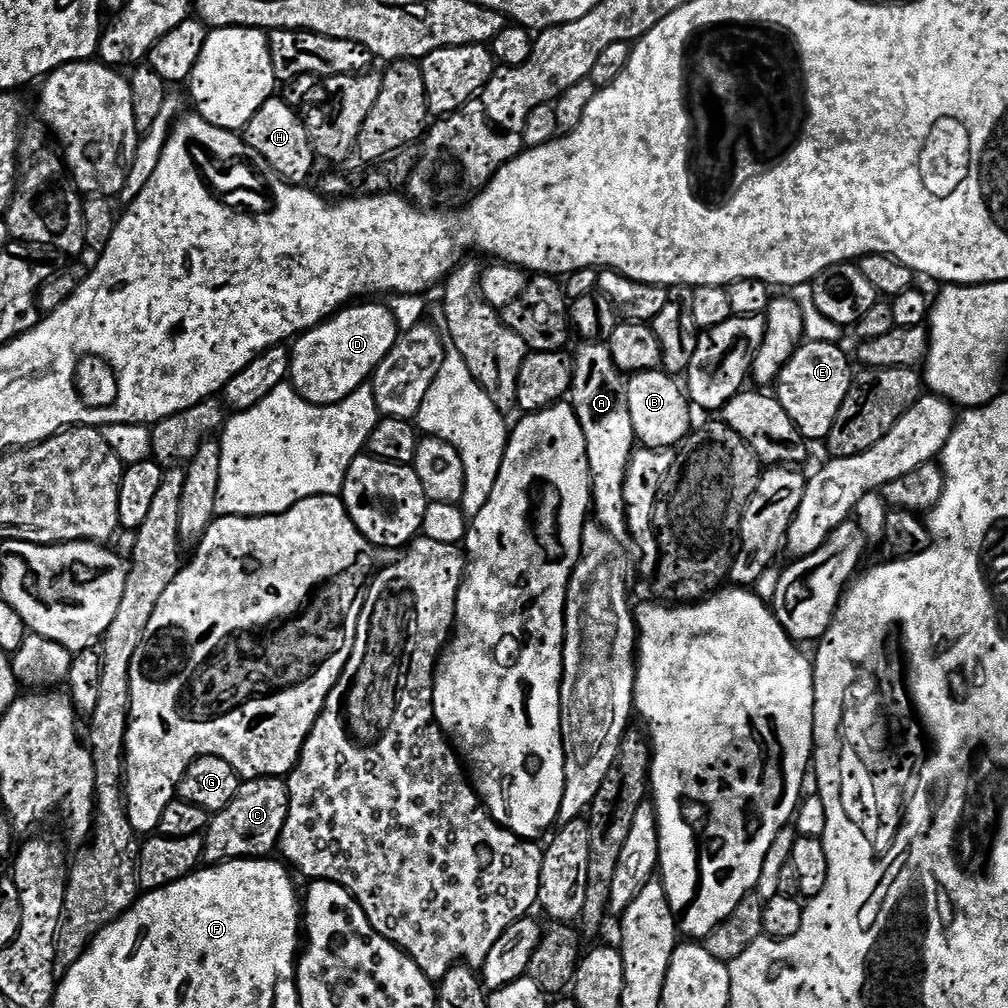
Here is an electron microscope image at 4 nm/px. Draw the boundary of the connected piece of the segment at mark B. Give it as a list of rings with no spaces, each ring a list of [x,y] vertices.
[[[663,370],[634,372],[627,377],[628,393],[626,402],[630,406],[630,422],[634,422],[637,441],[646,448],[675,449],[687,441],[693,431],[692,412],[688,393],[675,375]]]

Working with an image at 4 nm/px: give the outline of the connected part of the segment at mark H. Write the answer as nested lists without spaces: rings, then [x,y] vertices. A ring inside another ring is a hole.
[[[287,99],[267,100],[262,110],[258,110],[254,118],[250,118],[250,122],[242,130],[242,135],[249,146],[258,150],[260,160],[277,172],[283,180],[301,186],[309,183],[308,175],[311,174],[312,167],[318,164],[318,157],[312,149],[312,139],[308,127],[304,125],[303,115],[289,104]]]

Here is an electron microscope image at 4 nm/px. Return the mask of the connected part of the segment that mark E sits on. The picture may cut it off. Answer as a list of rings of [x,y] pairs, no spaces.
[[[810,340],[801,343],[790,362],[786,362],[775,382],[774,395],[778,402],[782,402],[782,410],[790,414],[794,426],[802,430],[809,442],[824,442],[830,430],[834,430],[834,418],[838,418],[838,410],[842,410],[846,394],[850,394],[854,371],[847,354],[838,345],[828,340]]]

